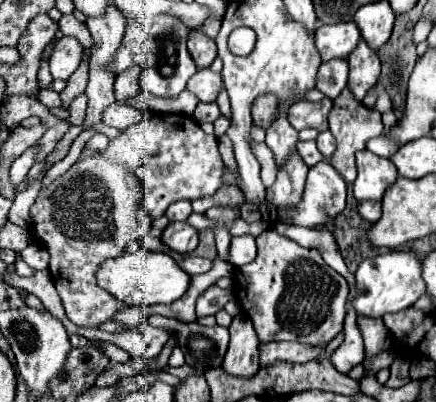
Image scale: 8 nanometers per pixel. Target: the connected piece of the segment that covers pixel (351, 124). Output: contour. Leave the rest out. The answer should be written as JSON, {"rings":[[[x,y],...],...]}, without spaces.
{"rings":[[[345,87],[345,91],[337,99],[333,99],[333,109],[329,113],[329,131],[337,139],[337,151],[333,155],[331,165],[343,175],[343,179],[347,183],[353,183],[353,179],[357,177],[355,153],[367,149],[367,141],[373,137],[379,137],[383,133],[381,113],[373,111],[371,107],[365,107],[361,101],[353,99],[353,93],[349,91],[349,87]]]}

